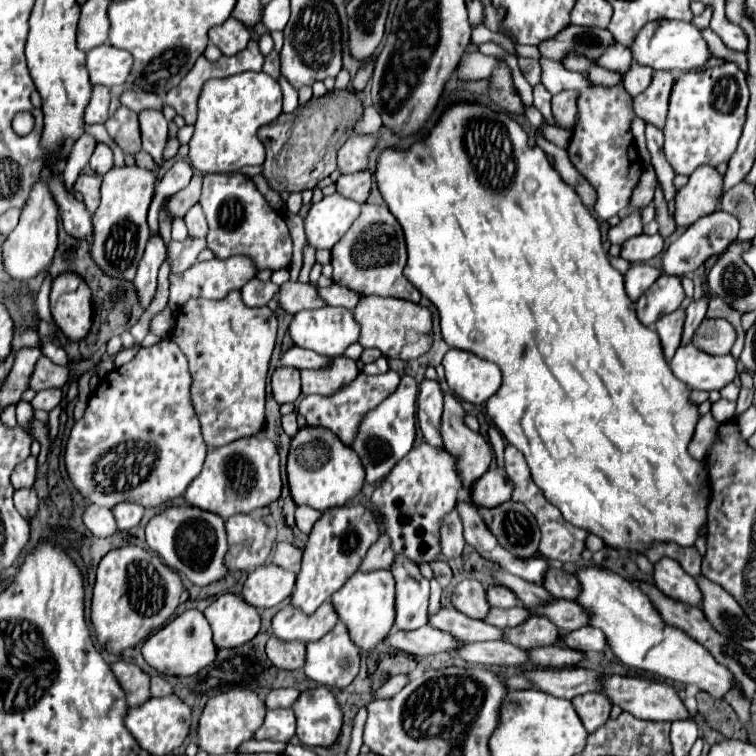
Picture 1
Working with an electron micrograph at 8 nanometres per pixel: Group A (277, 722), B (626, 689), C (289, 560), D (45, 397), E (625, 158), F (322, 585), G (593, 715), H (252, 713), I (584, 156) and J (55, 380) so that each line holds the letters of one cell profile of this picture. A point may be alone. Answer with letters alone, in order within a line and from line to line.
A
B
C
D
E I
F
G
H
J

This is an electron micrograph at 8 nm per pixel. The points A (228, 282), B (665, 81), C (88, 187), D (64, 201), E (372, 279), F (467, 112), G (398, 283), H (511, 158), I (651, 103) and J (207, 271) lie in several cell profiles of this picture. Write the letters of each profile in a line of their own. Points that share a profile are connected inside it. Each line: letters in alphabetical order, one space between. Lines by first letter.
A J
B I
C
D
E G
F H

